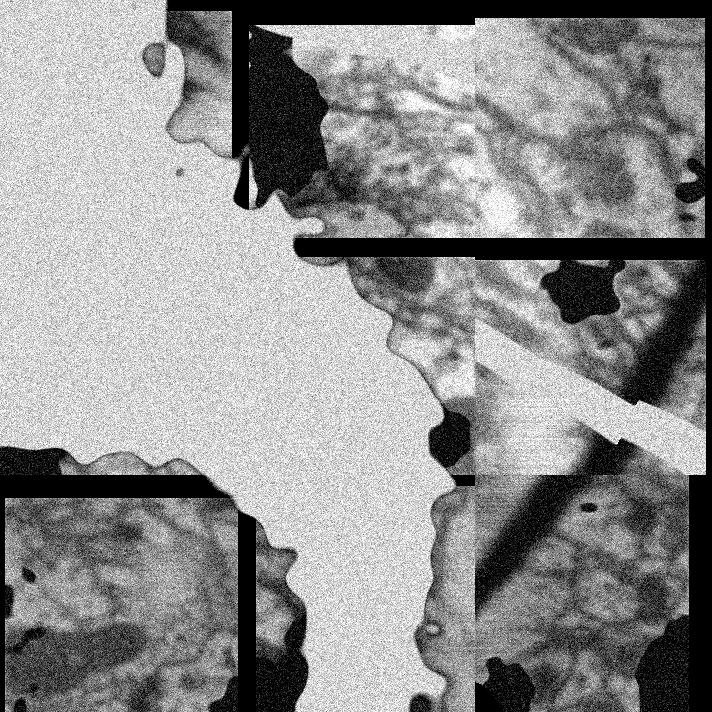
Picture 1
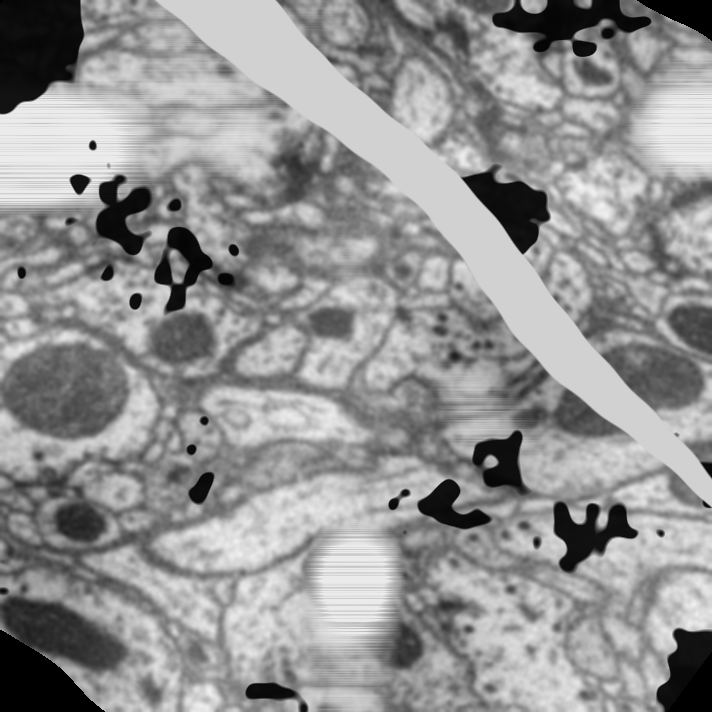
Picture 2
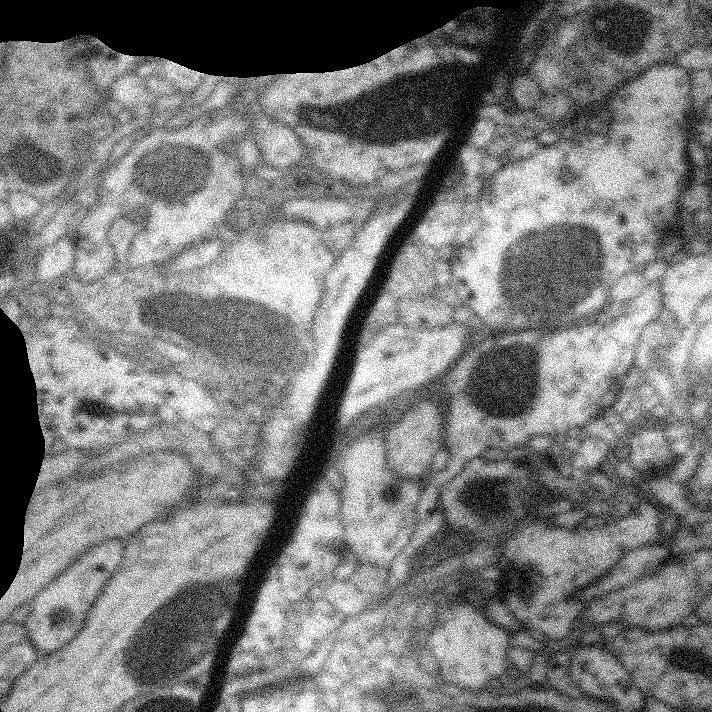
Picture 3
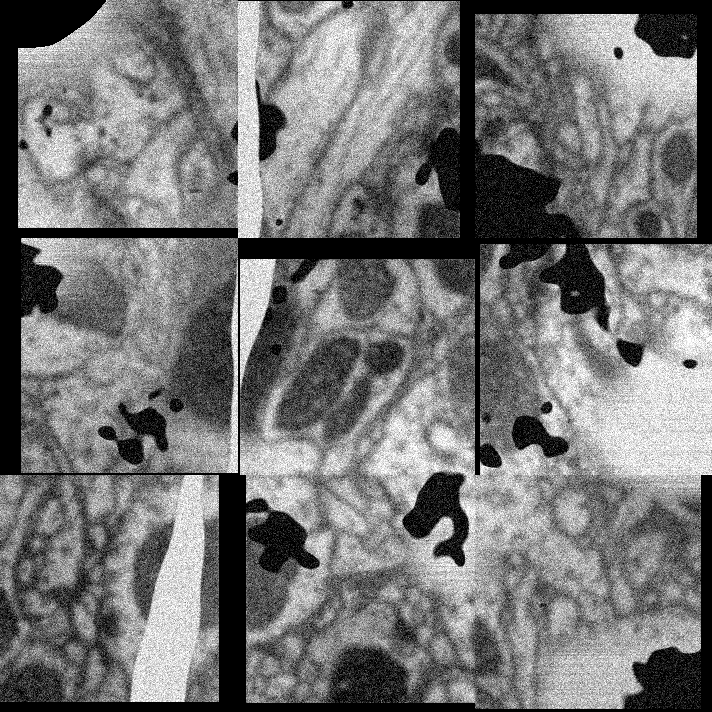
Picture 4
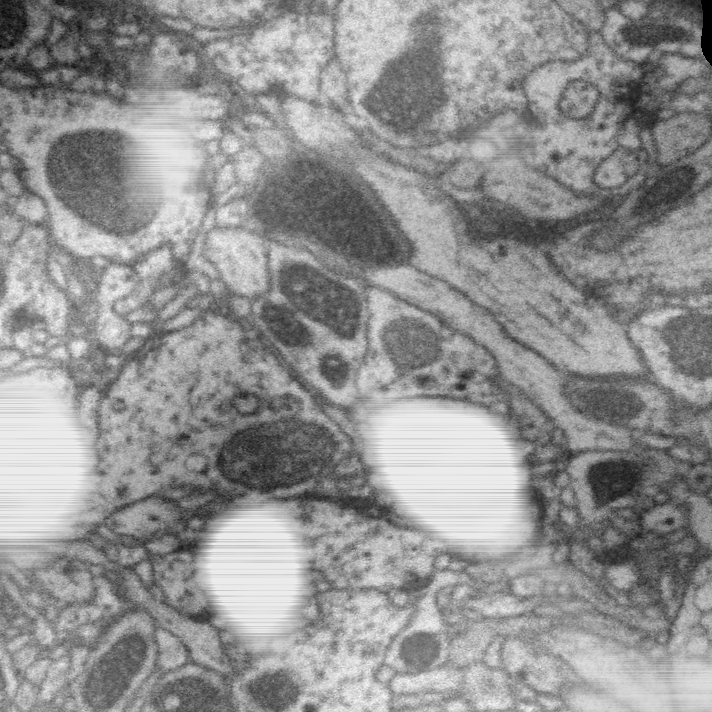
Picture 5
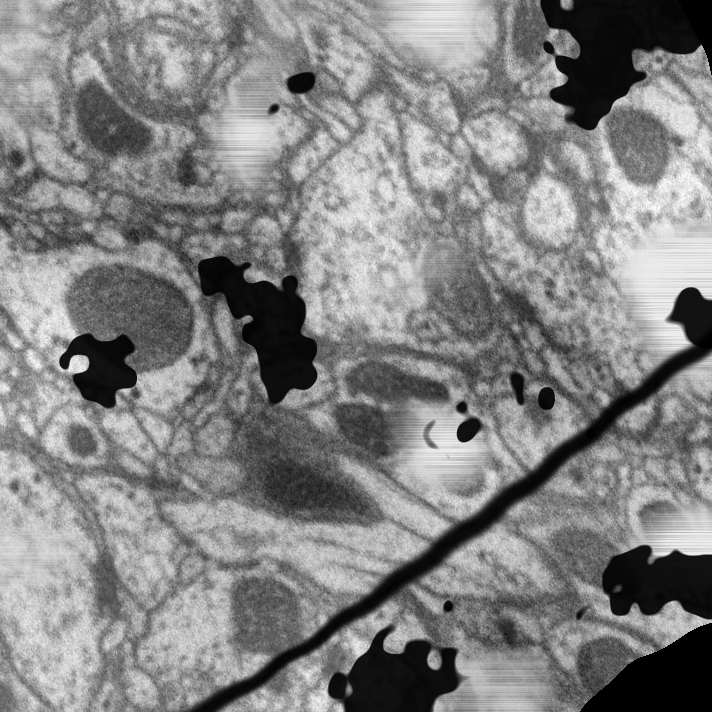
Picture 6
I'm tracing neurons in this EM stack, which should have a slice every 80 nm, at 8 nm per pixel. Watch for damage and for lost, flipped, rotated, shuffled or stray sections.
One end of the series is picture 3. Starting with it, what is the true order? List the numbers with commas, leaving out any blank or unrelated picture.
3, 2, 1, 6, 5, 4

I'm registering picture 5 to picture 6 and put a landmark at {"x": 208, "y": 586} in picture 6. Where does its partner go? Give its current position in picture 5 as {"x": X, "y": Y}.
{"x": 356, "y": 79}

